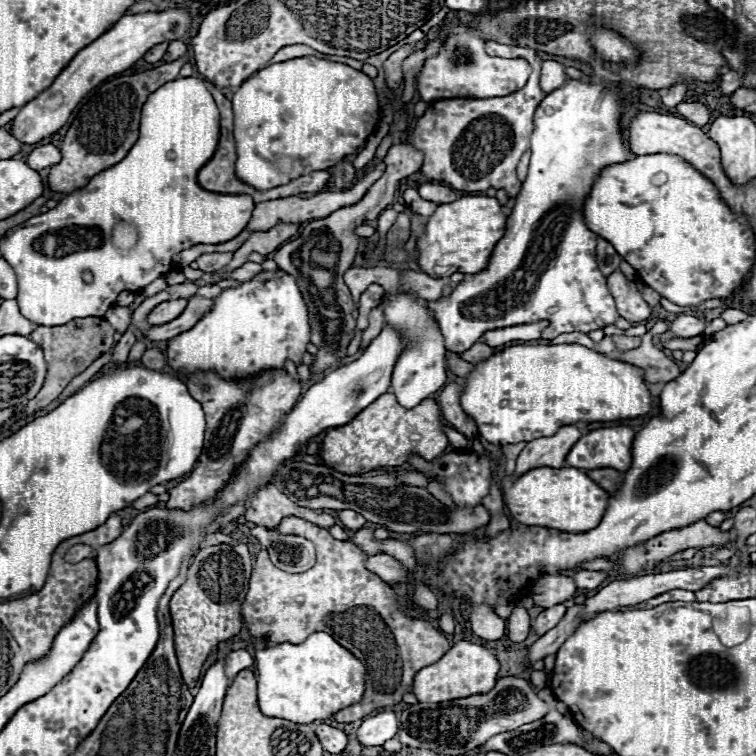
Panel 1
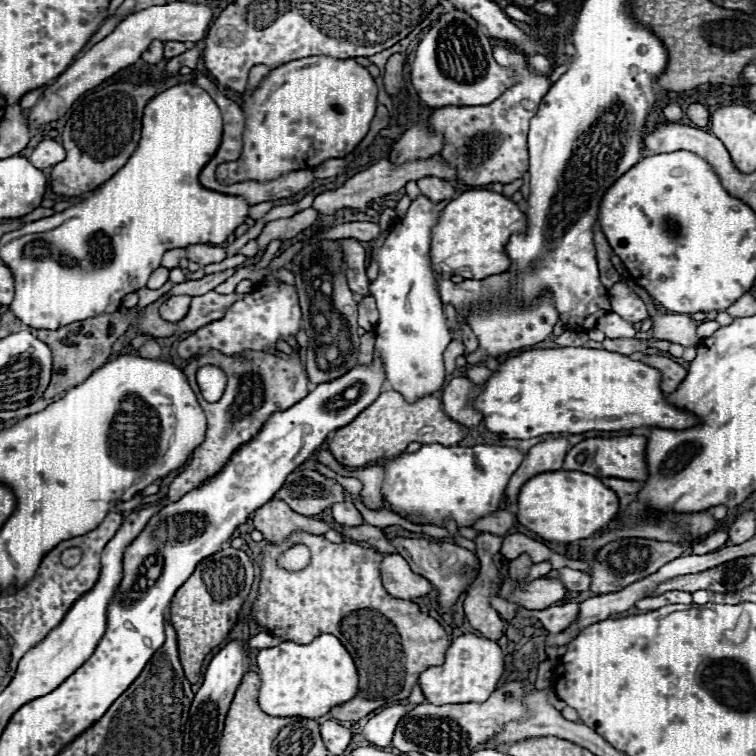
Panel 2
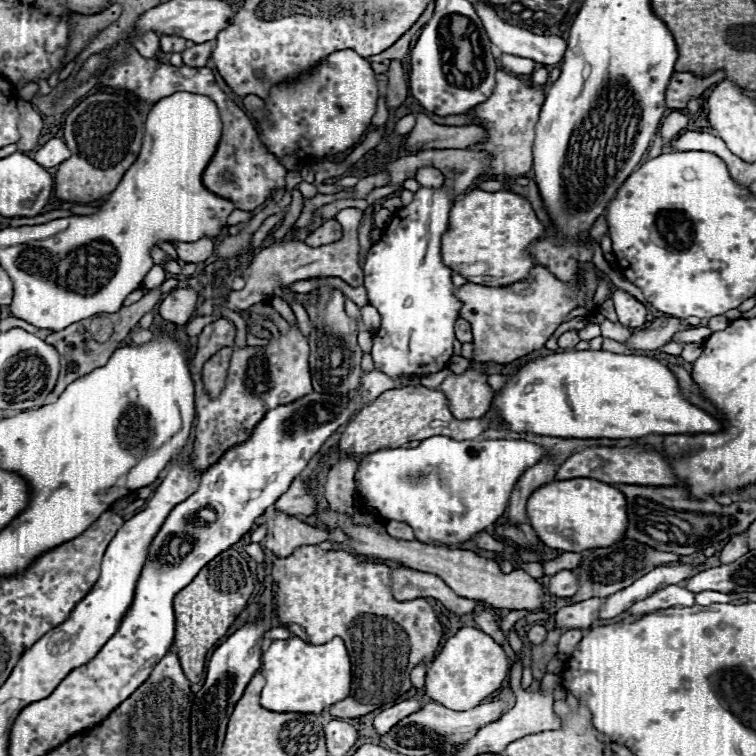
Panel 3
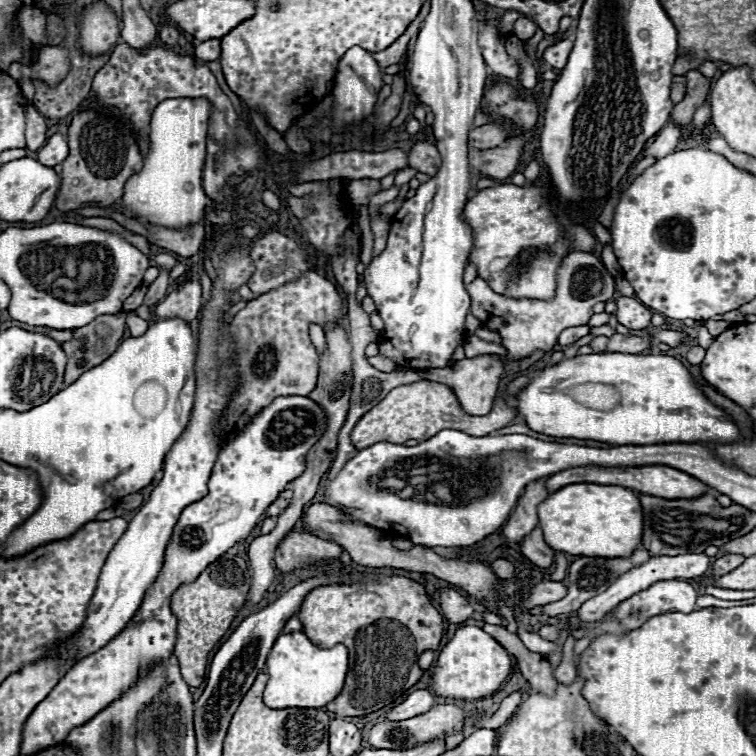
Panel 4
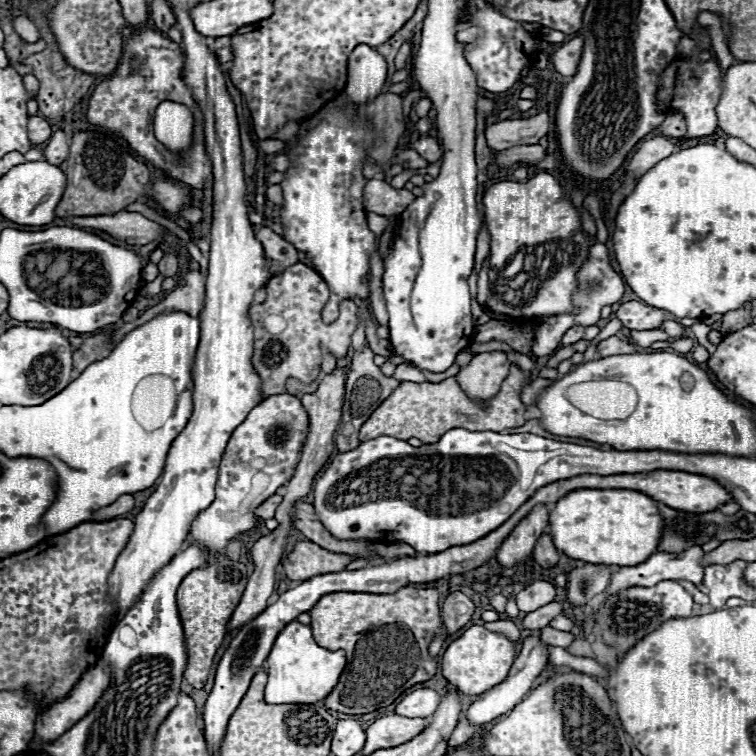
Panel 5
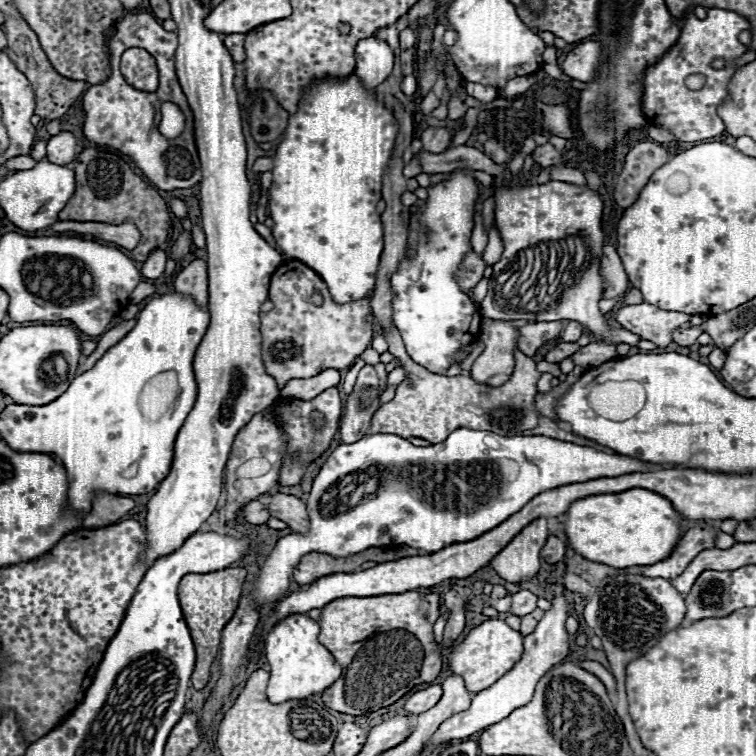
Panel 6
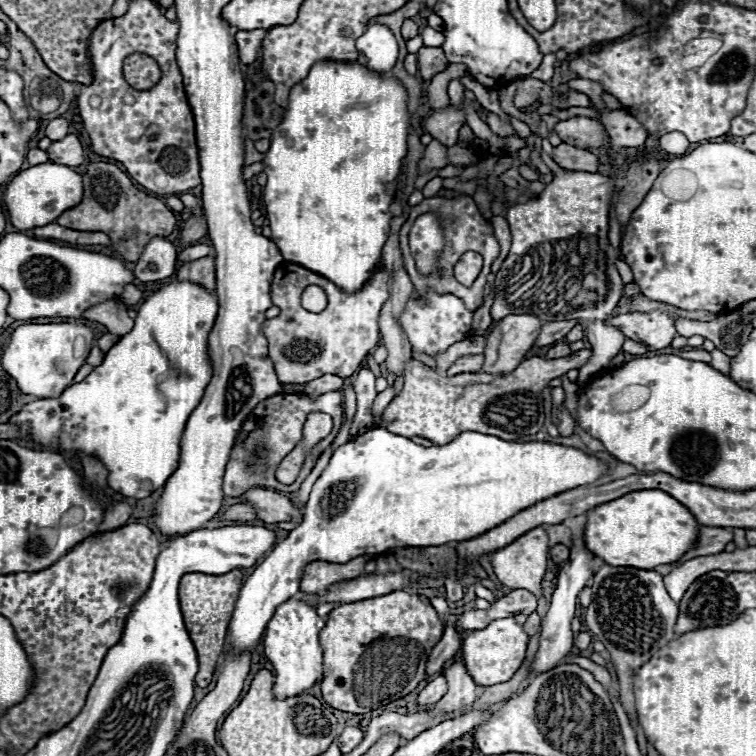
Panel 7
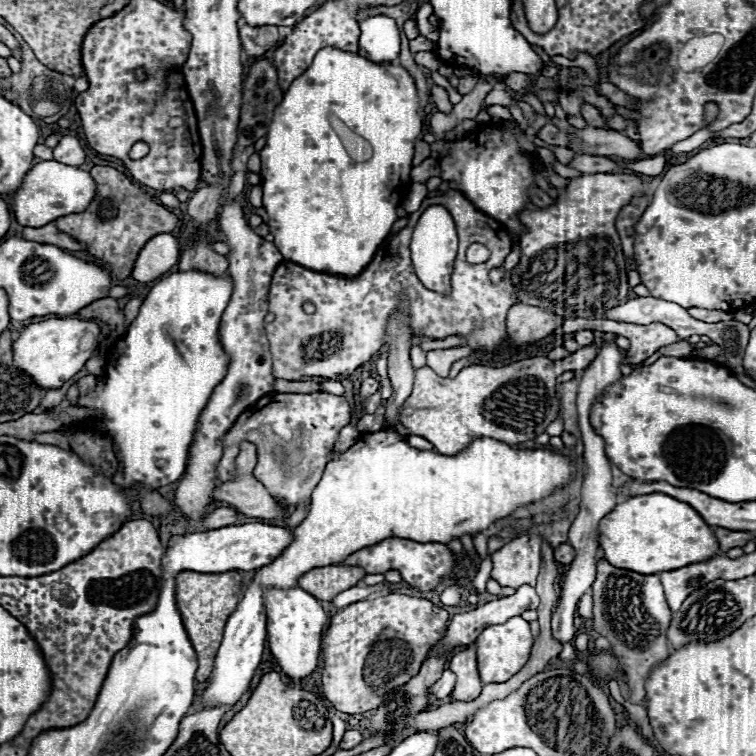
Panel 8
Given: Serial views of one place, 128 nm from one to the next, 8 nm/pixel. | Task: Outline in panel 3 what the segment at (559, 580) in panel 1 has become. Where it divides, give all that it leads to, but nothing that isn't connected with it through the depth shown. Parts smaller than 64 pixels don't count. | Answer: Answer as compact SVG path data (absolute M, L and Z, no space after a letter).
M332 510L322 512L320 520L326 526L344 528L344 532L350 536L352 548L358 556L392 560L392 562L398 562L398 564L408 566L412 570L436 574L458 596L464 596L464 598L470 598L470 600L482 600L482 602L492 604L494 608L508 608L508 610L536 610L536 608L540 608L540 606L544 606L546 602L552 600L548 590L540 582L536 582L532 576L528 576L524 570L514 570L510 574L502 574L494 560L476 556L470 550L458 550L458 548L448 548L448 546L432 546L432 544L424 544L424 542L418 542L418 540L412 540L412 542L396 540L386 532L386 528L382 524L354 526L350 516L344 516L344 514L338 514L338 512L332 512Z

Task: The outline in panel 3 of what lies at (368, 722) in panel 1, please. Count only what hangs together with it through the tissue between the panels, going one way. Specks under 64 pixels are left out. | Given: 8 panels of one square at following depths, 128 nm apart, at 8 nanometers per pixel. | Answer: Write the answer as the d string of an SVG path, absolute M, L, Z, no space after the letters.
M412 698L412 700L406 700L406 702L394 704L392 708L384 710L384 712L380 712L380 714L376 716L374 722L372 722L372 726L374 726L374 730L378 732L378 736L384 736L384 732L390 732L390 728L392 728L394 724L398 724L404 716L410 716L412 712L418 712L420 708L422 708L422 704L420 704L418 698Z

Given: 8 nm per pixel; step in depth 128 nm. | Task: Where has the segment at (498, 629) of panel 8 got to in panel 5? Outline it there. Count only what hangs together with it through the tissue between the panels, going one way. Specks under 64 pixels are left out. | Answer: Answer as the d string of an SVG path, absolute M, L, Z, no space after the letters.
M472 626L446 648L442 656L442 674L458 692L478 696L488 688L494 688L496 684L504 682L512 662L514 662L514 644L506 636L490 632L484 626Z

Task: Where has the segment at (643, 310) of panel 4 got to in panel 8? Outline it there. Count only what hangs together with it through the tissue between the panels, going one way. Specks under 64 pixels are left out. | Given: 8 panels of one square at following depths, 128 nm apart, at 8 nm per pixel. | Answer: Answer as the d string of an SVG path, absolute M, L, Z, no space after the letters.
M566 318L564 324L554 330L554 334L562 336L562 334L572 334L576 330L598 330L598 332L610 332L616 336L626 336L630 340L630 352L626 356L626 362L632 366L642 364L648 356L652 356L662 346L668 346L680 340L672 328L660 322L642 326L642 324L628 324L628 322L606 320L606 318L594 318L594 320Z

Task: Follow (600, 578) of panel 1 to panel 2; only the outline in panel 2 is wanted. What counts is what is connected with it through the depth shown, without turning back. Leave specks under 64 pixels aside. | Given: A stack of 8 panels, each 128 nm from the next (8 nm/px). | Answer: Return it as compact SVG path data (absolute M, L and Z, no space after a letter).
M560 568L560 576L562 584L570 590L570 592L584 592L590 588L590 576L586 572L580 570L572 570L572 568Z

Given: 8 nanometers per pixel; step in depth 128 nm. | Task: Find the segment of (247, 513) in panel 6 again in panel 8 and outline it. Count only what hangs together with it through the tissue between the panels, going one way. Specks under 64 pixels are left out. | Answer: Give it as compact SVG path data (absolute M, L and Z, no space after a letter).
M224 506L224 508L216 508L214 512L210 512L202 522L206 528L214 530L214 528L224 528L224 526L232 526L238 520L238 510Z

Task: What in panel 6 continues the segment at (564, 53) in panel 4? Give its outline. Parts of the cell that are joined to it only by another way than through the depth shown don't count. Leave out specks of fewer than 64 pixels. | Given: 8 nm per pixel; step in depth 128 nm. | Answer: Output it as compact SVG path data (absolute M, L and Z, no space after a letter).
M582 40L572 52L566 54L566 60L562 62L562 72L574 80L590 82L596 74L596 68L600 66L600 54L600 44Z

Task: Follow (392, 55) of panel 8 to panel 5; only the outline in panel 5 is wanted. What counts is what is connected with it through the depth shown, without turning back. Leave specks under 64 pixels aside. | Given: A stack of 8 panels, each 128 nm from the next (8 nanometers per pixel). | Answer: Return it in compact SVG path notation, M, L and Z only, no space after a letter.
M358 44L348 56L348 82L346 94L354 104L366 104L374 100L386 82L386 60L374 48Z

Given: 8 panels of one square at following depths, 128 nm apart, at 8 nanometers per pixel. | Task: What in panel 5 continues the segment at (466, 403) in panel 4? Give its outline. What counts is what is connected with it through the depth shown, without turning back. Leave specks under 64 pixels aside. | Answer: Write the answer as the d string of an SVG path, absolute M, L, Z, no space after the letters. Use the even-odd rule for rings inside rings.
M482 352L476 354L468 366L460 368L456 380L470 400L486 402L500 390L508 368L510 362L504 352ZM400 364L398 368L396 368L396 372L394 372L394 376L398 378L398 380L410 380L410 382L424 382L426 380L426 376L418 370L418 368L414 368L414 366L406 366L406 364Z

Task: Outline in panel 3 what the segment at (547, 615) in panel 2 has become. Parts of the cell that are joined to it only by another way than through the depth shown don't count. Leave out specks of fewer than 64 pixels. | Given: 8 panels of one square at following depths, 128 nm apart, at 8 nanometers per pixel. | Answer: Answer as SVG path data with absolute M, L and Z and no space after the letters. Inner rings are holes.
M588 598L570 606L560 608L558 612L550 614L550 620L560 630L572 630L572 628L590 628L590 624L596 620L596 610L604 604L606 598ZM512 610L510 613L503 619L500 620L500 627L503 632L509 631L513 625L520 620L521 618L527 616L529 611L527 610Z

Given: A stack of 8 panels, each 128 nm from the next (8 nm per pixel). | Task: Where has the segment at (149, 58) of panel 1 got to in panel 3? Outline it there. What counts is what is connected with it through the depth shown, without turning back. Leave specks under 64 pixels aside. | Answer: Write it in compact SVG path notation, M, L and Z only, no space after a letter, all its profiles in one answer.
M148 32L142 38L138 38L136 42L132 42L134 48L144 56L144 58L154 58L160 50L160 38L156 32Z

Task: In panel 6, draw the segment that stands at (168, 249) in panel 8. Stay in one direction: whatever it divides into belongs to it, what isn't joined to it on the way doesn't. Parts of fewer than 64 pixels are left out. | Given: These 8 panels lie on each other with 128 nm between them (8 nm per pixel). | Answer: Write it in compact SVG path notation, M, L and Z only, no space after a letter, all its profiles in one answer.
M154 250L154 252L148 256L148 260L144 262L144 266L142 266L142 276L144 276L144 278L150 278L150 280L160 278L160 276L164 274L166 260L168 260L168 256L166 256L164 250Z

